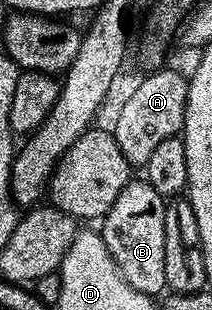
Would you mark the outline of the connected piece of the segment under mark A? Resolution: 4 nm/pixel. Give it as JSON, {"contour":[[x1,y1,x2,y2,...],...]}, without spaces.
{"contour":[[158,70,148,75,129,94,112,125,115,141,128,164,134,168,143,168,159,142,183,131,187,93,188,80,185,75,183,77,176,70]]}

